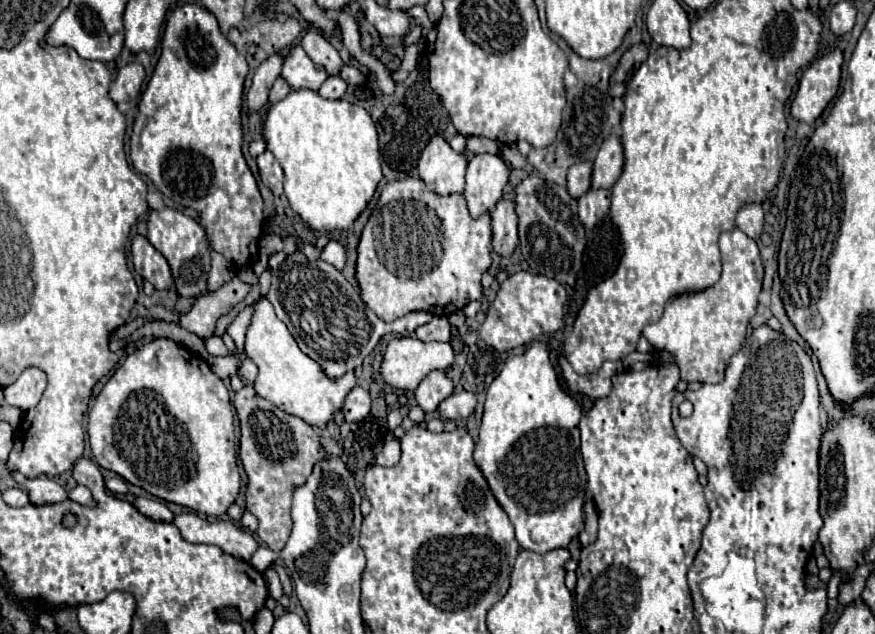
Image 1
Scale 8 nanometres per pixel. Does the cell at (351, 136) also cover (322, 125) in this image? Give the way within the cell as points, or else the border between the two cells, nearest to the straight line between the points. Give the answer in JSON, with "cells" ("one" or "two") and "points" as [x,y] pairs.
{"cells":"one","points":[[338,129]]}

